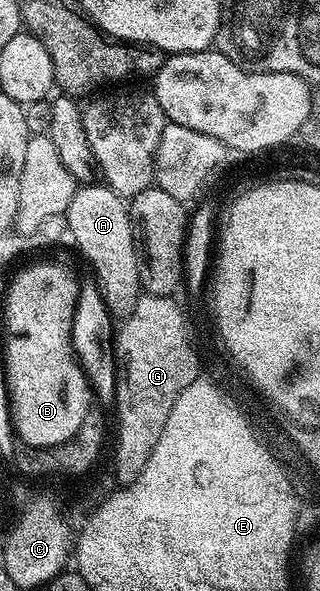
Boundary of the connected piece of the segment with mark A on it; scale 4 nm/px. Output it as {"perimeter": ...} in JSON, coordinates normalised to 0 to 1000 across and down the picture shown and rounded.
{"perimeter":[[[297,308],[234,316],[225,342],[213,342],[203,364],[216,404],[231,404],[259,437],[294,452],[288,467],[306,477],[306,489],[338,528],[359,543],[394,541],[413,525],[425,525],[425,511],[450,497],[397,340],[328,310]]]}

